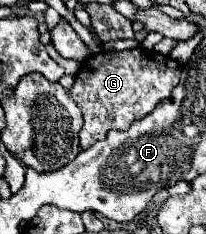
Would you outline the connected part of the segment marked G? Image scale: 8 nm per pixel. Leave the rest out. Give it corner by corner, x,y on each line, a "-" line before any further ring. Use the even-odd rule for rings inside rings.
142,47
130,51
100,51
90,55
74,77
74,85
68,95
78,103
84,125
80,131
80,147
88,149
96,141
104,139
112,129
128,129
136,119
146,117
154,107
166,99
172,87
180,81
182,65
166,55
146,51

